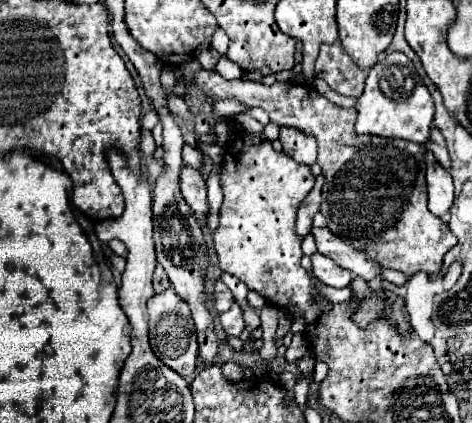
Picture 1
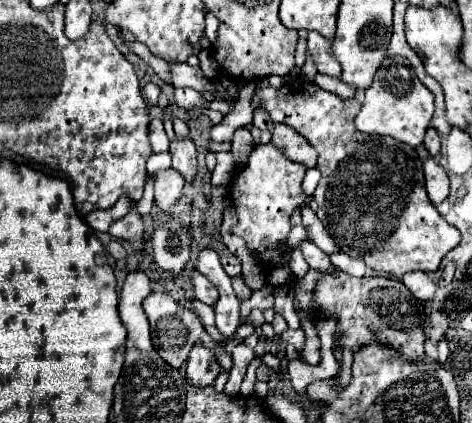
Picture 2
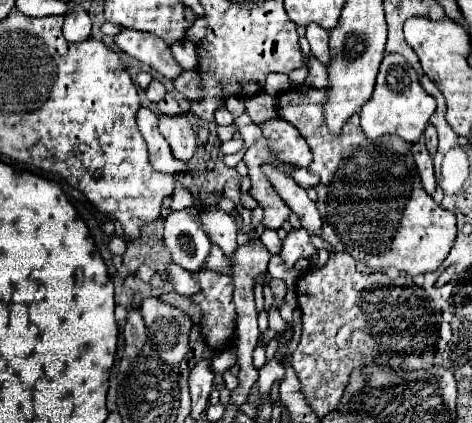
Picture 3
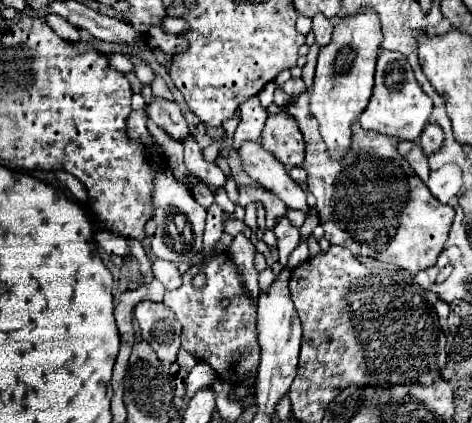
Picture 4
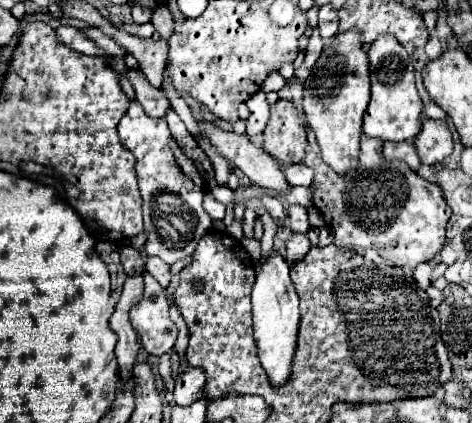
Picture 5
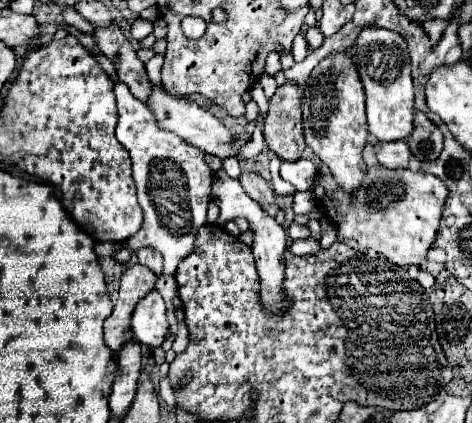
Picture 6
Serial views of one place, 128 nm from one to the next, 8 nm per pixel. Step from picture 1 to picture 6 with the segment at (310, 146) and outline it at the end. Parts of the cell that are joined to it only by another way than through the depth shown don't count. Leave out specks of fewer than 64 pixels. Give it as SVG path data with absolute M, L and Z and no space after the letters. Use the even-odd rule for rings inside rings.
M286 82L272 96L268 116L264 118L264 140L280 160L292 162L302 158L306 144L298 86Z

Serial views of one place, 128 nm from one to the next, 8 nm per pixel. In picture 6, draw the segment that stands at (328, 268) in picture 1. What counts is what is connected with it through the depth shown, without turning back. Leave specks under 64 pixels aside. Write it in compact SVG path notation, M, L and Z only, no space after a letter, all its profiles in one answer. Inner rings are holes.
M244 172L240 176L240 184L248 192L248 196L252 196L260 204L260 208L264 208L264 212L268 212L272 218L278 214L280 208L278 208L278 204L274 200L274 190L270 188L270 184L266 180L262 180L254 172Z

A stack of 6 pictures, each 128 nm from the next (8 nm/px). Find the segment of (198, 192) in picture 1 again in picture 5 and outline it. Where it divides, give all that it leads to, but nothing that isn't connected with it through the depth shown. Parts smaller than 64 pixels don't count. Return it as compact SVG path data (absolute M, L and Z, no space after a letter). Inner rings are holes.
M130 70L130 82L134 84L136 90L136 100L142 104L144 112L152 118L166 118L166 112L170 110L170 102L164 96L162 90L154 88L142 72Z

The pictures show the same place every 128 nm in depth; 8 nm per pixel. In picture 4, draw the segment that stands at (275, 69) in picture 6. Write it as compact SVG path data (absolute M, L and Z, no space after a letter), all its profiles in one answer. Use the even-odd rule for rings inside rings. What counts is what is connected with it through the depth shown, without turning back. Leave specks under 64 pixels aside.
M290 78L288 82L282 86L282 90L284 90L286 94L290 94L290 96L296 96L296 94L304 92L306 86L304 86L304 82L302 82L300 78ZM268 82L268 84L264 86L264 90L258 94L258 98L260 98L260 104L262 104L262 108L264 108L264 110L268 110L268 106L272 104L272 98L274 98L274 90L276 90L274 82Z

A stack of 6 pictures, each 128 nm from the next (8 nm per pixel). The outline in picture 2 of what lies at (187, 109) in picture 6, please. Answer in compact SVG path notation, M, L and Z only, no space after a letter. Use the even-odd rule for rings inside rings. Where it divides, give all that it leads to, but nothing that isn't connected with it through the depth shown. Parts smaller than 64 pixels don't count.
M304 206L304 208L302 208L302 222L304 222L304 226L306 226L308 240L310 240L310 242L314 242L322 252L326 252L328 256L332 256L332 254L340 252L338 244L330 238L330 234L326 232L326 228L324 228L324 226L322 226L322 222L318 220L318 216L316 216L308 206Z

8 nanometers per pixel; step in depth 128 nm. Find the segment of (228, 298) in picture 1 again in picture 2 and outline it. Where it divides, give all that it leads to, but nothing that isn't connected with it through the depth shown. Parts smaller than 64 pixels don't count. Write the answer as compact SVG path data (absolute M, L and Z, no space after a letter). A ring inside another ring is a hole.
M192 272L192 286L194 286L194 294L200 302L214 306L218 302L218 288L200 272Z

